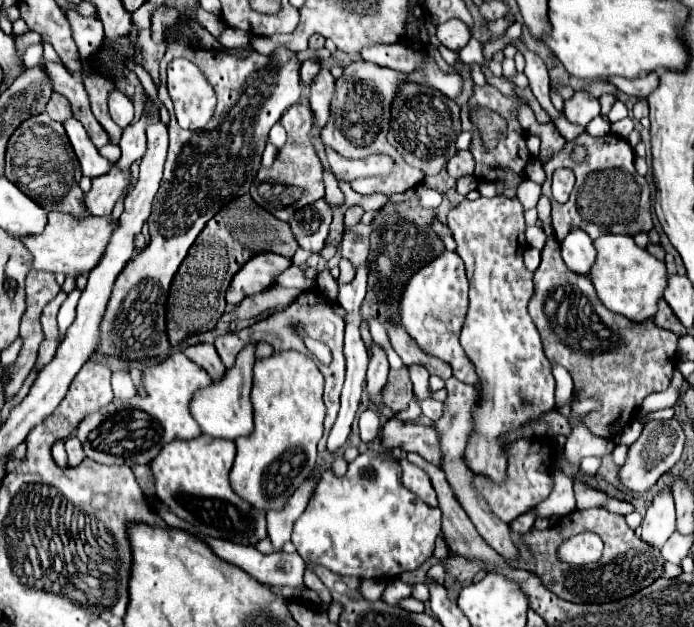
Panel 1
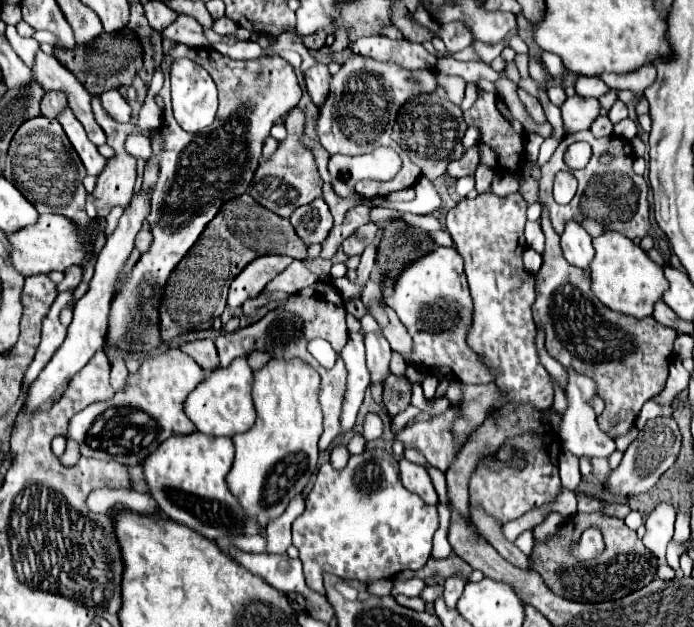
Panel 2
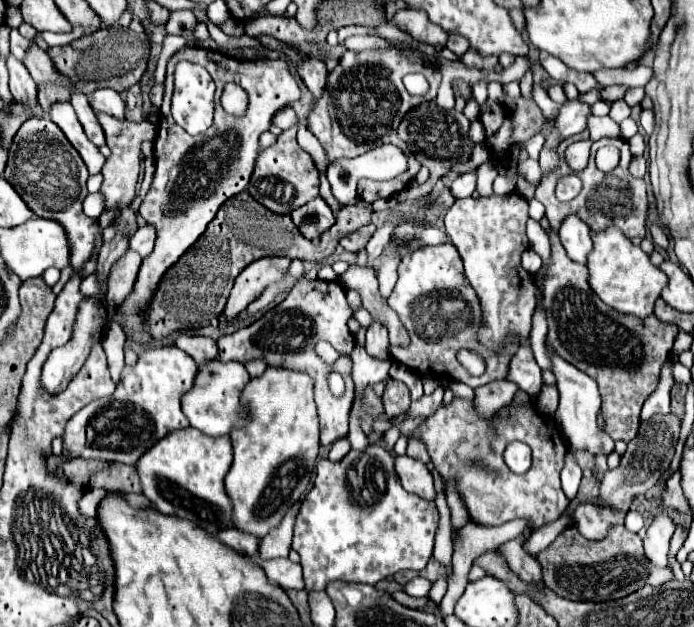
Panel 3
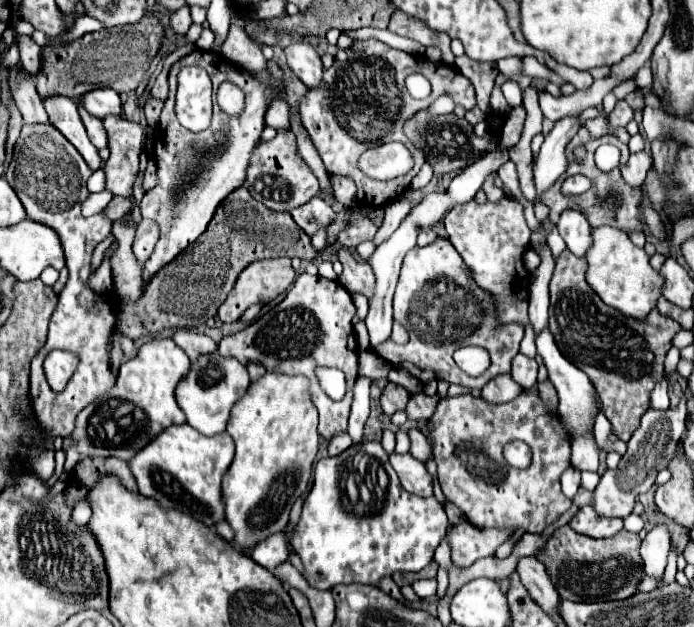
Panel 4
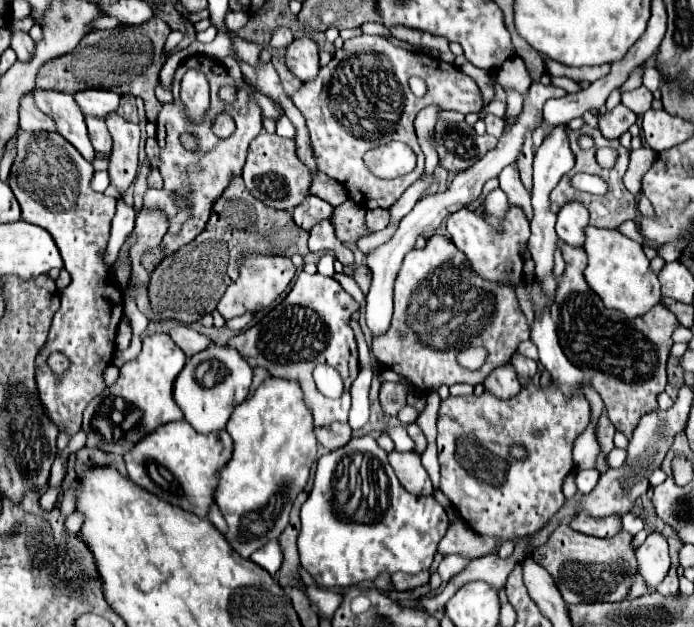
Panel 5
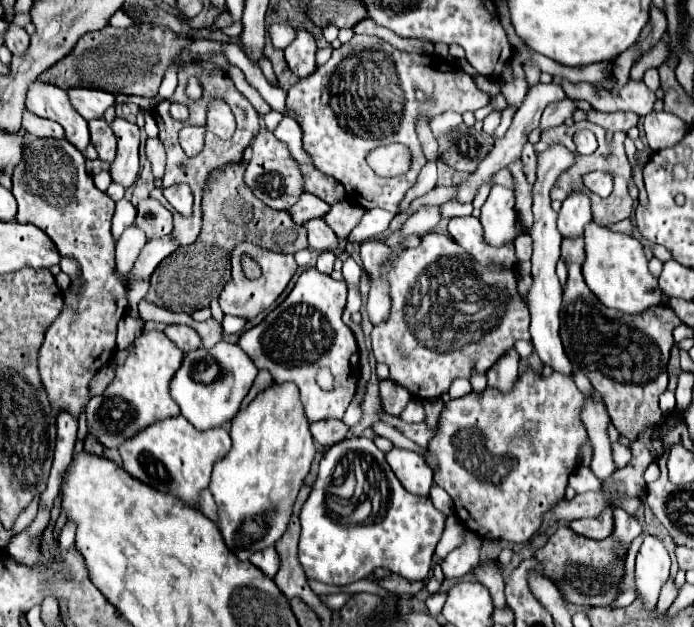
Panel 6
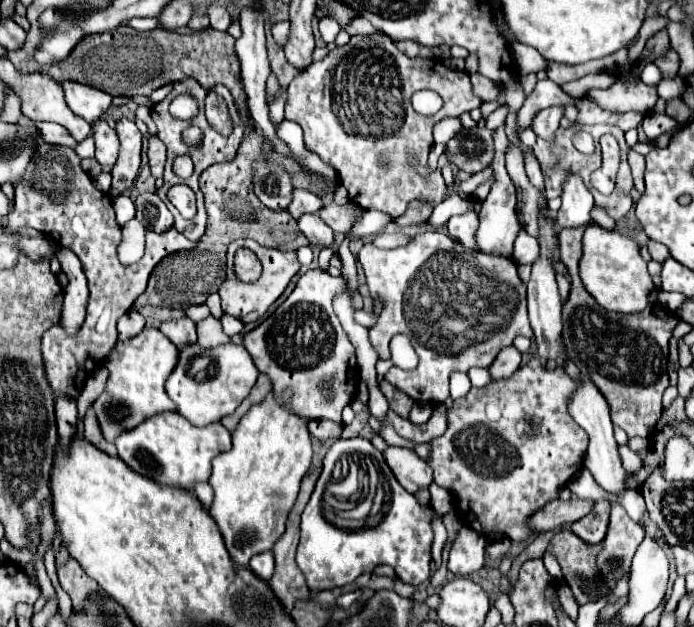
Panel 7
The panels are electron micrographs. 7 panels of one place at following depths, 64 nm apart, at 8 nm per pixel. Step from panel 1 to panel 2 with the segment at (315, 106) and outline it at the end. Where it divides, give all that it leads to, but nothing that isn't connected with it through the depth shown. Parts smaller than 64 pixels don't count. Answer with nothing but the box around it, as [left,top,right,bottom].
[306,64,330,110]

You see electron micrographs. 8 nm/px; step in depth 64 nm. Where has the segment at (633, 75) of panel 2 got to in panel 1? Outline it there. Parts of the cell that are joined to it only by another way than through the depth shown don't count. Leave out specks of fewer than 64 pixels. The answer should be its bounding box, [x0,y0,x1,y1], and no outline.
[608,74,658,98]

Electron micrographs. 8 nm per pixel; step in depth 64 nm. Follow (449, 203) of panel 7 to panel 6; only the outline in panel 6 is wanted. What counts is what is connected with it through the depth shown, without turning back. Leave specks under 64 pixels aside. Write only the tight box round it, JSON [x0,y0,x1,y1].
[442,202,472,218]

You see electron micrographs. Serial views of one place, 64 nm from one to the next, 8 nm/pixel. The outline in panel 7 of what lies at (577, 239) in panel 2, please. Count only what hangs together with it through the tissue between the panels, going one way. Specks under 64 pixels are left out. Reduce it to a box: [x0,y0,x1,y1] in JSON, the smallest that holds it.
[558,176,592,228]

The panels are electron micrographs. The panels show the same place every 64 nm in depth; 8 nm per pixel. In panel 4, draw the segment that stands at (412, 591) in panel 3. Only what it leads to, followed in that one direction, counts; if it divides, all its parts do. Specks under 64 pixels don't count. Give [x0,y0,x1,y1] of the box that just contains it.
[412,580,436,598]

